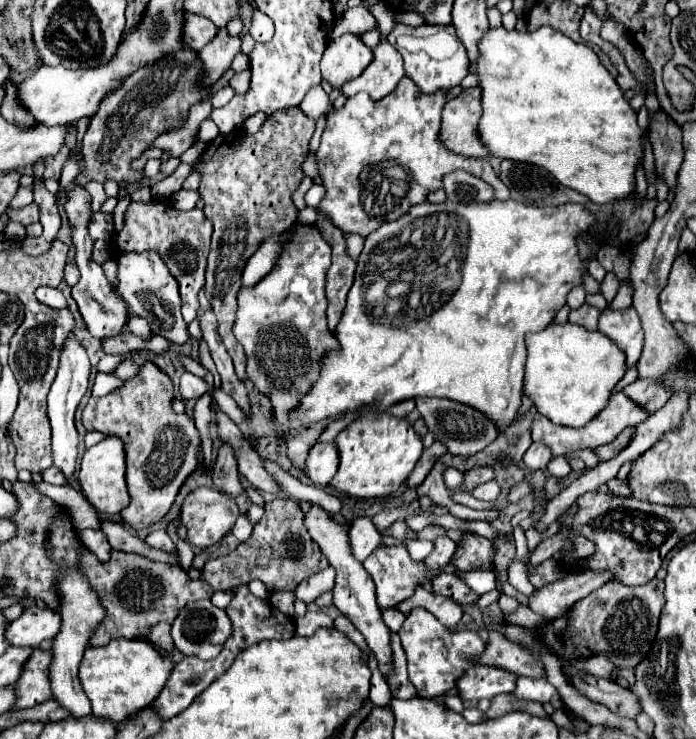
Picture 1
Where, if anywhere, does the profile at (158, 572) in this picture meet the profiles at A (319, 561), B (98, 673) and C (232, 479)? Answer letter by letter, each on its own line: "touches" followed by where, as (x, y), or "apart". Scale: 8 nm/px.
A: touches (207, 582)
B: touches (114, 639)
C: apart

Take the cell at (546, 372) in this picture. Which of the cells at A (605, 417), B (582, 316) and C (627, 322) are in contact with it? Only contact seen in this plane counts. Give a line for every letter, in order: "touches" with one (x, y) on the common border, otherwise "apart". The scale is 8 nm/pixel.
A: touches (573, 426)
B: touches (582, 326)
C: touches (615, 345)

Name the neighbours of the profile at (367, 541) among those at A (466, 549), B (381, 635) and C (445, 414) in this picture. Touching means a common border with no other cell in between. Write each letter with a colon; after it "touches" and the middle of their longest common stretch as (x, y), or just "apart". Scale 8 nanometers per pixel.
A: apart
B: touches (351, 548)
C: apart

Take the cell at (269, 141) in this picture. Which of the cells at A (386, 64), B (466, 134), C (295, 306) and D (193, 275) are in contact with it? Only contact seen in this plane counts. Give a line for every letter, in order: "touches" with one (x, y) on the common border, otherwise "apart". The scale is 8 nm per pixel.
A: apart
B: apart
C: touches (234, 333)
D: touches (210, 245)

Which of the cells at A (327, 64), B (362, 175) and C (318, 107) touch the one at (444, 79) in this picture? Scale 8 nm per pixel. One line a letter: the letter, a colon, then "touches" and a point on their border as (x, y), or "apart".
A: apart
B: touches (420, 89)
C: apart

